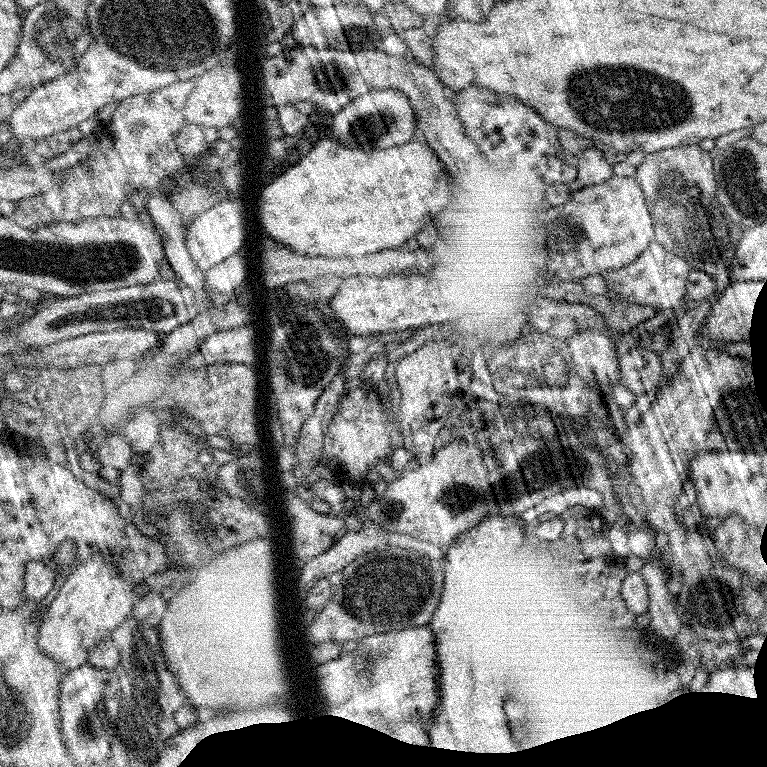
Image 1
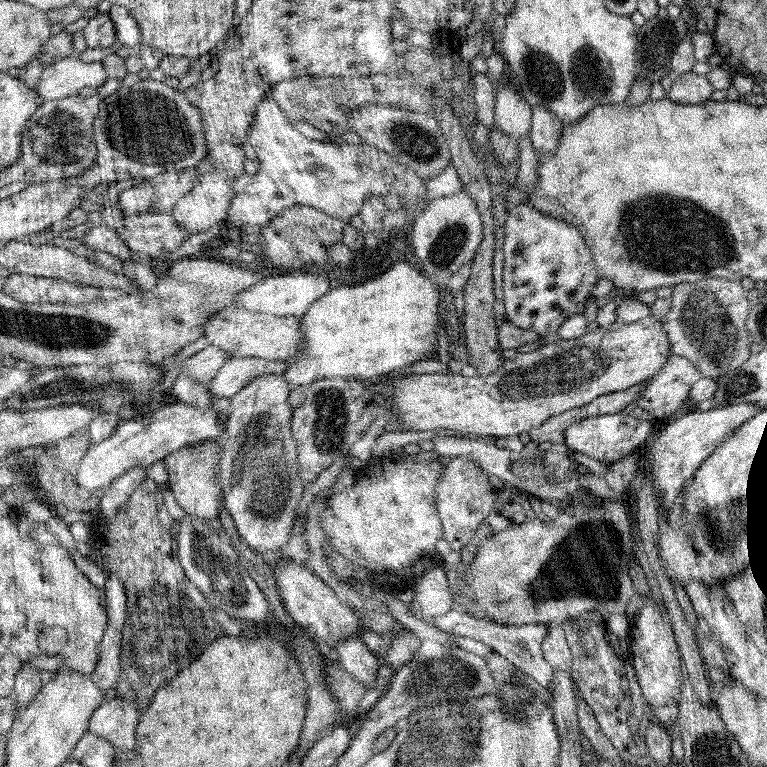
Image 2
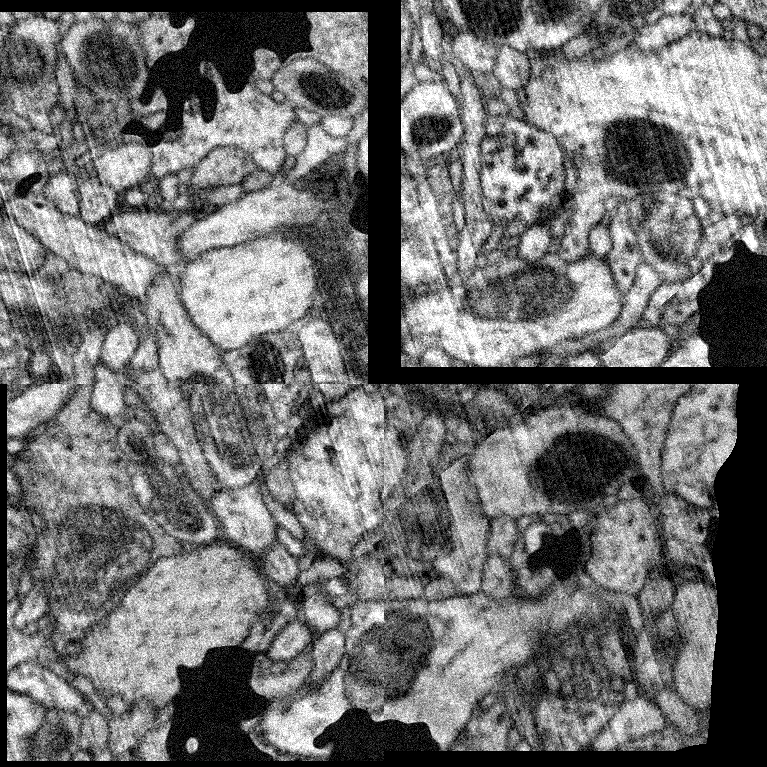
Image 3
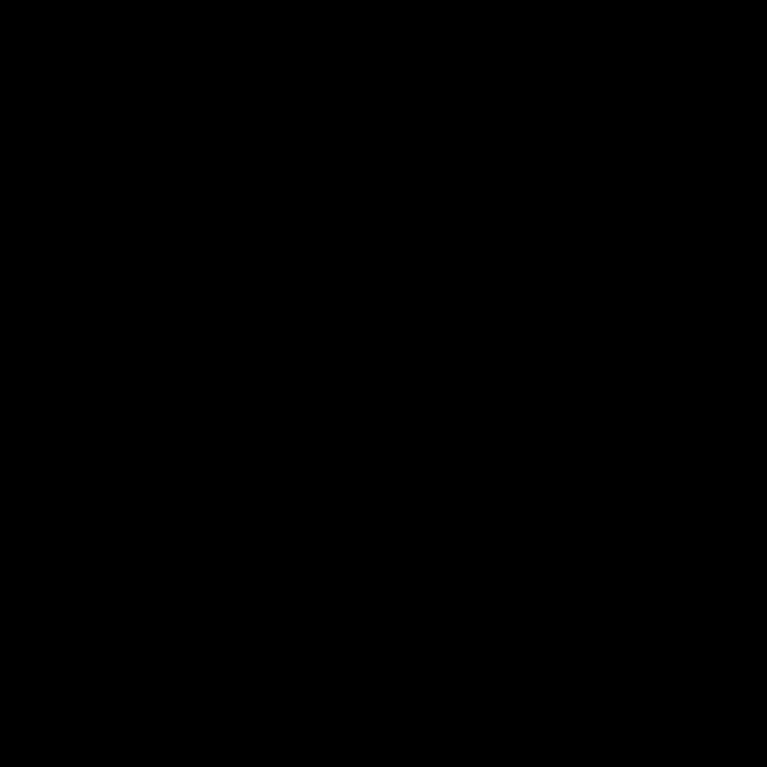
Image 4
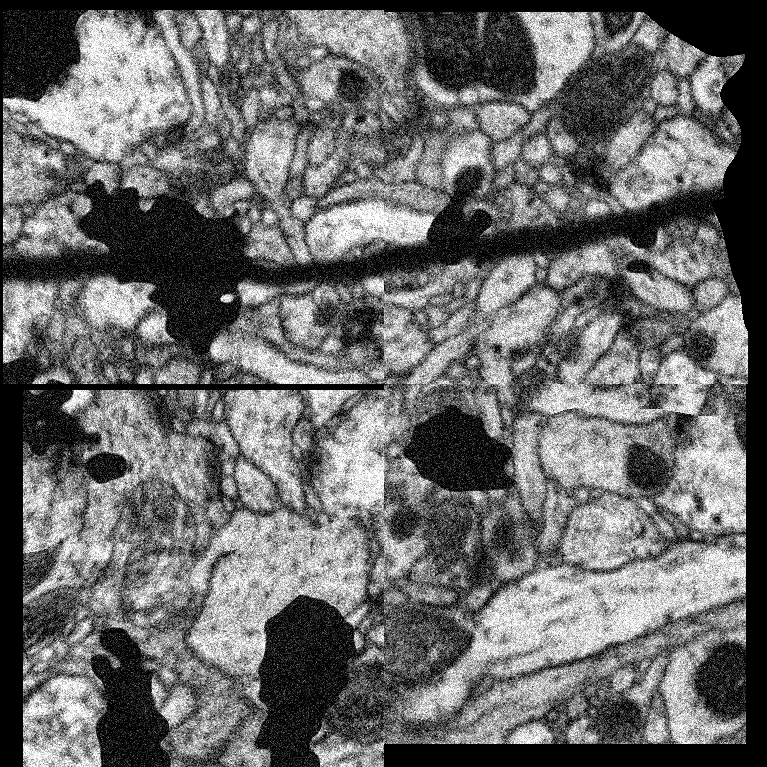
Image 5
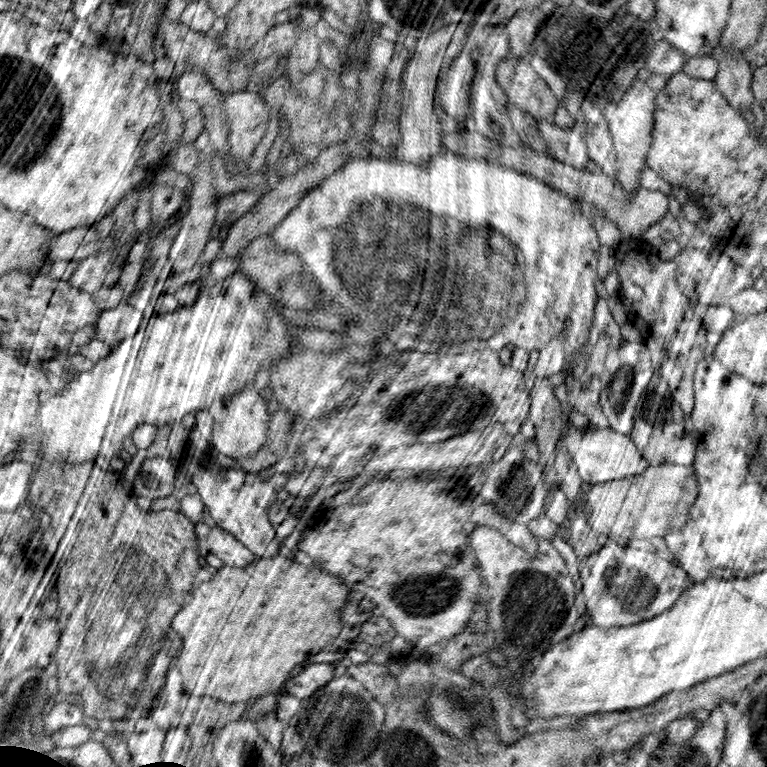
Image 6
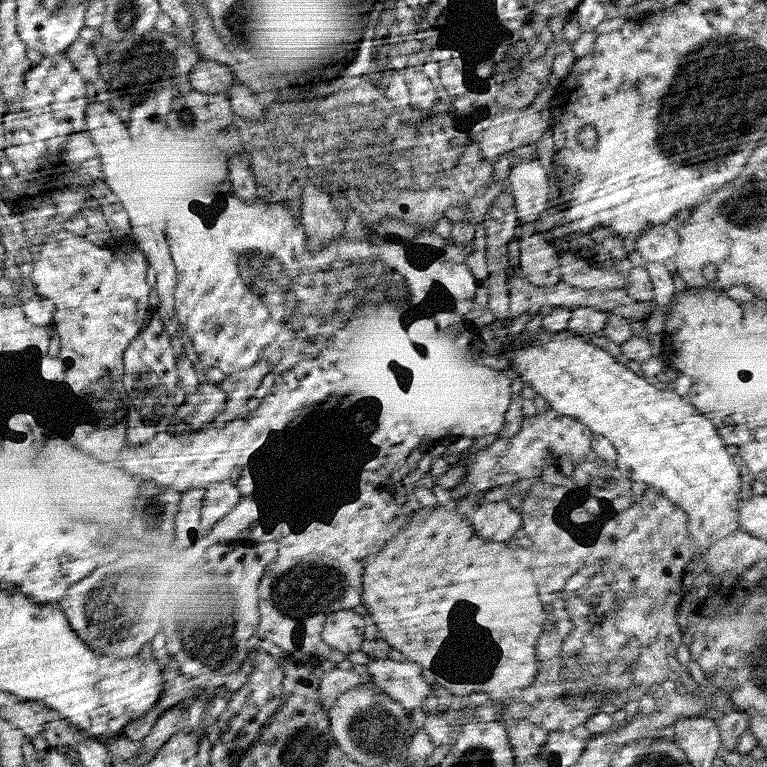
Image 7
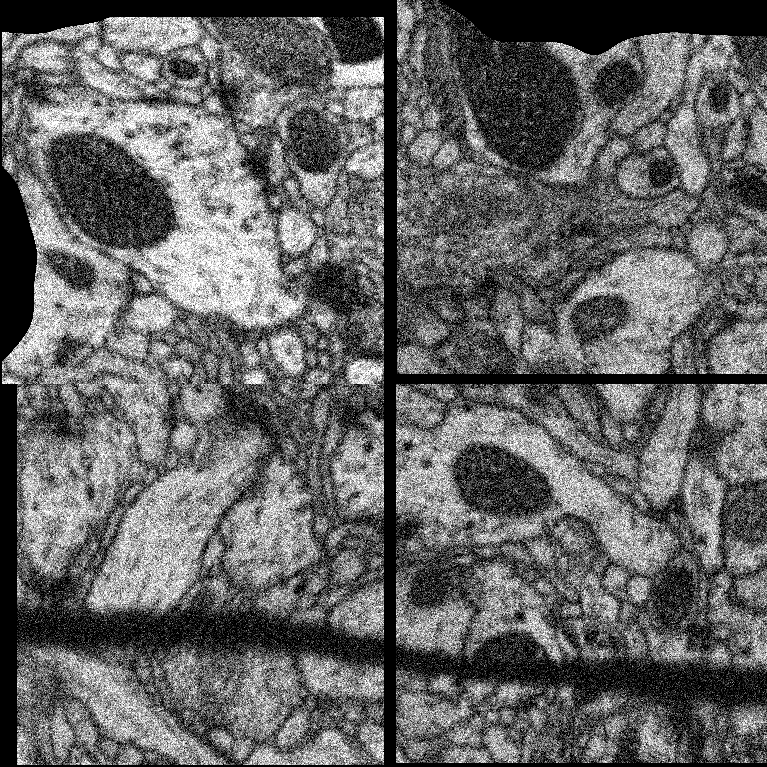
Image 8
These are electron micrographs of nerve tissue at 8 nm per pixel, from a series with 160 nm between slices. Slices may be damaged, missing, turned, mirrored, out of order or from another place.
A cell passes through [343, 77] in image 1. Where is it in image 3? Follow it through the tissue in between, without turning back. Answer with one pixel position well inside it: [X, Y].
[235, 115]

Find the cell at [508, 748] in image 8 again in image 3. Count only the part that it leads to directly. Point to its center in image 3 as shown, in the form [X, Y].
[317, 610]

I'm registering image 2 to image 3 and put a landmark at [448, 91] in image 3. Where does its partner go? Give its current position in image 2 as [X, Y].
[491, 178]

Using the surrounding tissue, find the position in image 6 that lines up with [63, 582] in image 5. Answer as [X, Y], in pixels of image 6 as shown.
[20, 665]

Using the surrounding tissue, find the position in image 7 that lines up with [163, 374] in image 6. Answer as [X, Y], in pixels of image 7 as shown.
[567, 377]

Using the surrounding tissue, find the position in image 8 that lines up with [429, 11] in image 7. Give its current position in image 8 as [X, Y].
[406, 78]

